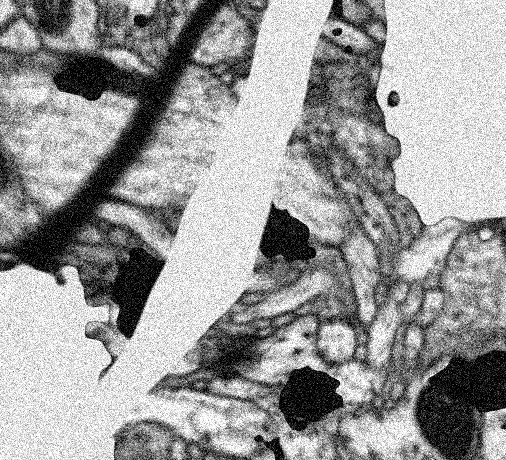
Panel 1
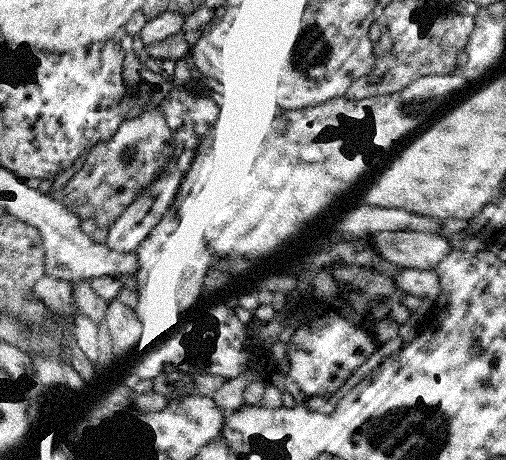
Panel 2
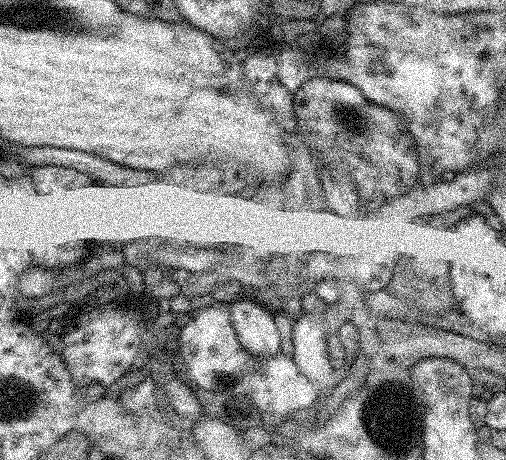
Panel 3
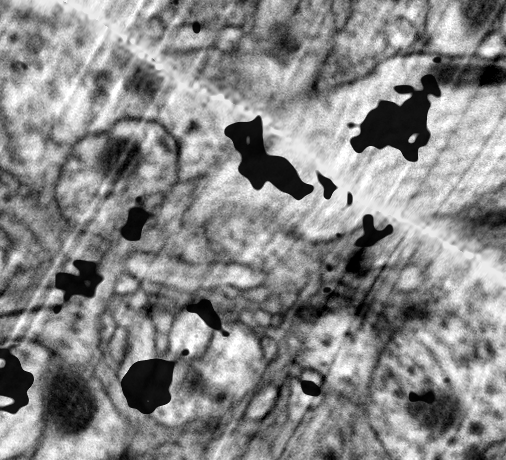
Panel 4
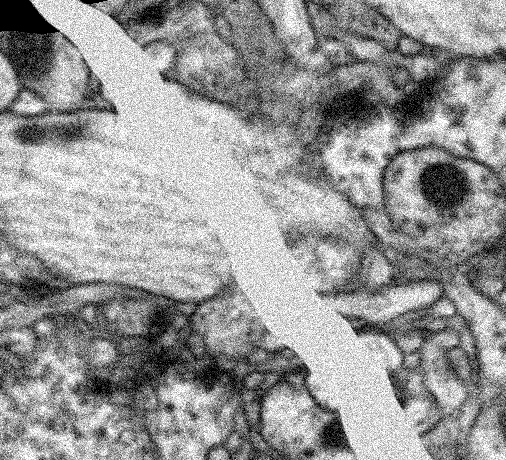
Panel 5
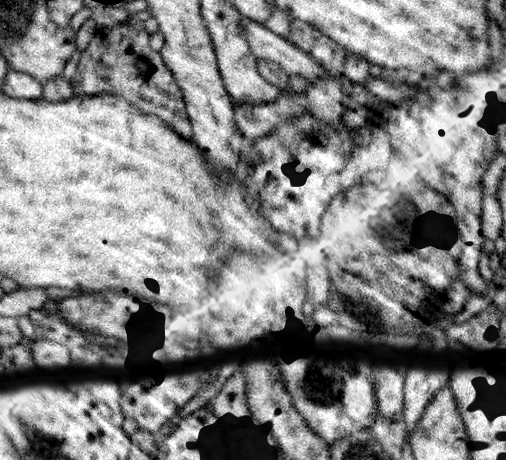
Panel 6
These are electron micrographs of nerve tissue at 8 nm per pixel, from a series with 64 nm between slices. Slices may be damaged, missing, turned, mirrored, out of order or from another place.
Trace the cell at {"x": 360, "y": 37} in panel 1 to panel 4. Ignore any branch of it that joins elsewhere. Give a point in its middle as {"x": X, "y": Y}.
{"x": 189, "y": 38}

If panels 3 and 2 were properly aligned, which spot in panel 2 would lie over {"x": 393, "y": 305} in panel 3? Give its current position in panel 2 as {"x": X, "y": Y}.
{"x": 35, "y": 288}

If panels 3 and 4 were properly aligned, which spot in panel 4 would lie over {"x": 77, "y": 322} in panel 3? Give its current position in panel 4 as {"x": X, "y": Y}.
{"x": 360, "y": 321}

